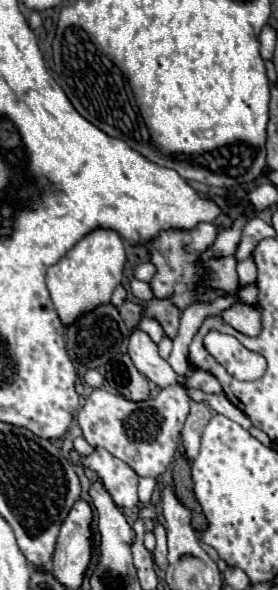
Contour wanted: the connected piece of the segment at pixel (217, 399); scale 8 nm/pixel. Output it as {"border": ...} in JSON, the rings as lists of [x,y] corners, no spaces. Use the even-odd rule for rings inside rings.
{"border":[[[186,387],[186,391],[188,391],[188,395],[190,395],[194,401],[206,401],[217,413],[239,423],[239,425],[245,429],[248,430],[250,427],[252,427],[252,423],[248,416],[233,405],[228,400],[224,392],[218,394],[206,394],[204,391],[200,391],[200,389],[188,389],[188,387]]]}

